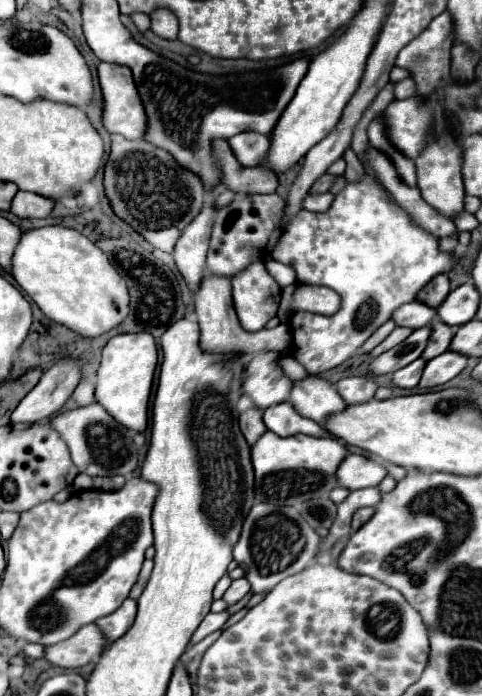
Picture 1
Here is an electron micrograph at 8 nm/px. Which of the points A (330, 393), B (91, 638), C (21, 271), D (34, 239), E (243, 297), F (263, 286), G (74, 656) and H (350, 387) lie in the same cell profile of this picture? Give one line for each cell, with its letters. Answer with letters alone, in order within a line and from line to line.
A
B G
C D
E F
H

